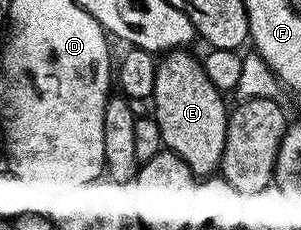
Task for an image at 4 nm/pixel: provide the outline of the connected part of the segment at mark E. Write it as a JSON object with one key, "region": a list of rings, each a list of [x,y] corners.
{"region":[[[186,49],[165,52],[158,59],[152,118],[160,125],[165,150],[174,151],[199,177],[210,177],[222,166],[228,106],[223,92],[212,85],[203,60]]]}

